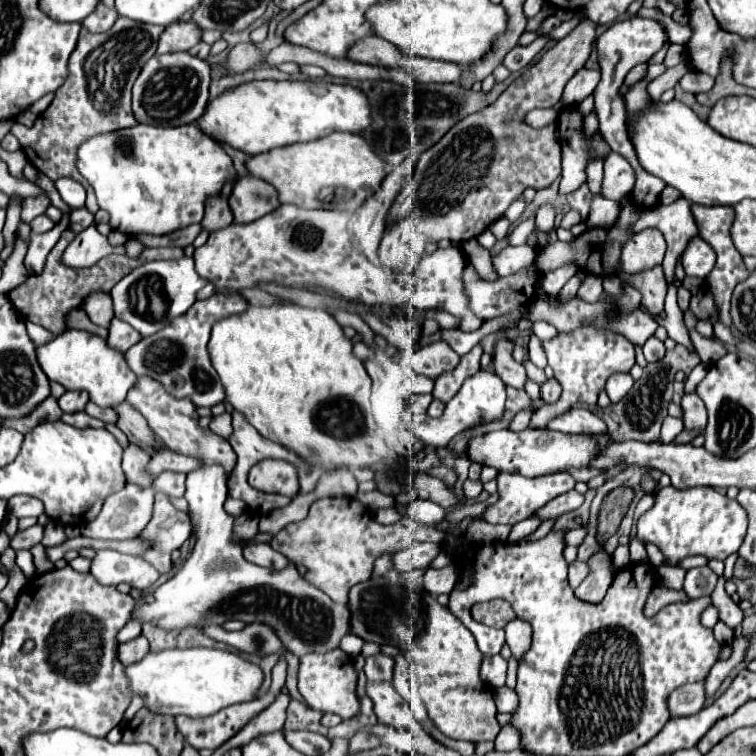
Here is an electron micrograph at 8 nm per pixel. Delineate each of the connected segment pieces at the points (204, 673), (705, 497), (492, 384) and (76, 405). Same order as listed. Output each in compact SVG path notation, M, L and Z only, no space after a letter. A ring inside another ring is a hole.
M215 648L149 652L141 662L127 666L125 674L129 674L131 694L141 694L151 712L169 716L211 716L231 704L253 700L263 684L263 670L257 664Z
M711 487L659 488L655 504L637 522L637 536L655 544L671 564L691 554L725 560L729 554L737 552L747 532L747 512L737 504ZM669 546L669 550L667 550Z
M479 370L475 376L465 380L461 390L447 402L447 408L439 418L431 418L427 414L413 416L413 432L425 444L431 444L435 448L447 446L451 442L451 438L463 430L501 420L503 412L505 412L506 400L506 386L501 384L501 378L495 376L495 372L491 372L491 370Z
M81 390L65 392L57 402L63 412L81 412L81 410L85 410L85 404L89 402L89 394L81 392Z

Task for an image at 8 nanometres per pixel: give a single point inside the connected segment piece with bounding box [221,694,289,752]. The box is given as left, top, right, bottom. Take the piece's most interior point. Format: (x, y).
(271, 719)

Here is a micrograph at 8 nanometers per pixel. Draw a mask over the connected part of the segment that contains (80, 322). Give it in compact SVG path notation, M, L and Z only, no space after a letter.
M75 308L75 310L69 310L69 312L67 312L67 316L65 316L65 326L67 326L67 330L79 328L79 330L89 330L89 332L101 336L101 338L107 338L107 328L101 328L101 326L93 324L93 322L89 320L89 316L87 316L81 308Z

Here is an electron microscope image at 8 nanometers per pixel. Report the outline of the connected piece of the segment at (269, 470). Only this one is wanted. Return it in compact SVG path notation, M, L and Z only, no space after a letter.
M263 460L249 472L249 484L267 493L284 494L293 499L299 491L297 468L285 460Z

